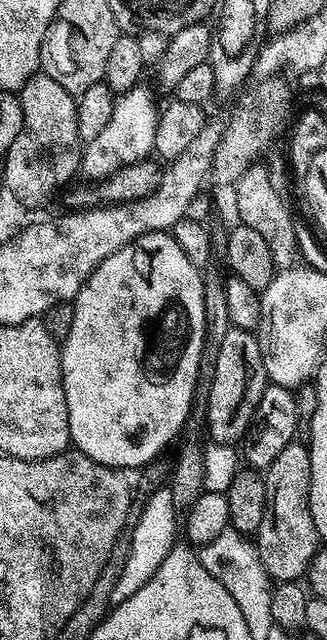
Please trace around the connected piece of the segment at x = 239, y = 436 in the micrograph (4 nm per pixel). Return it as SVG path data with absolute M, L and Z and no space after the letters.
M231 326L221 348L213 353L215 369L209 372L213 388L209 390L206 435L214 442L234 445L242 441L255 413L257 402L268 386L267 371L258 335L246 328Z

